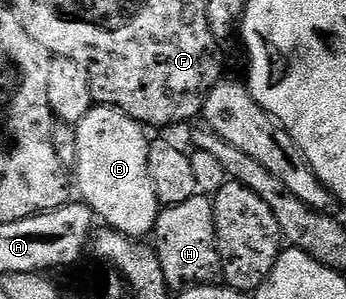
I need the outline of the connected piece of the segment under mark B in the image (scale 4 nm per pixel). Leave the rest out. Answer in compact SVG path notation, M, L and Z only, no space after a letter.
M93 105L87 114L76 123L76 164L72 169L78 177L78 190L81 201L94 212L95 219L102 218L109 229L120 232L129 238L139 240L153 235L154 225L158 219L160 203L156 188L152 188L152 176L148 176L148 148L151 139L146 138L147 131L142 123L129 118L114 106Z

